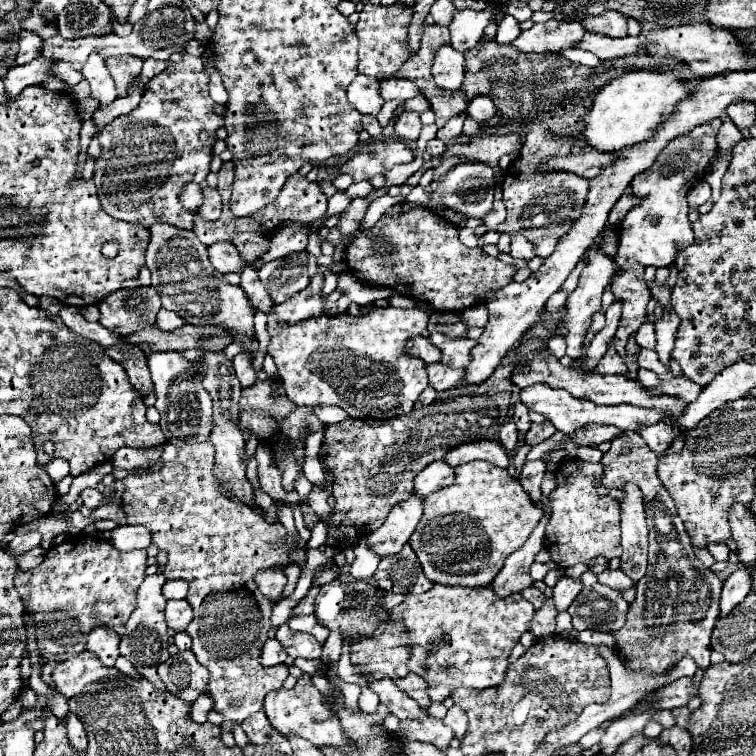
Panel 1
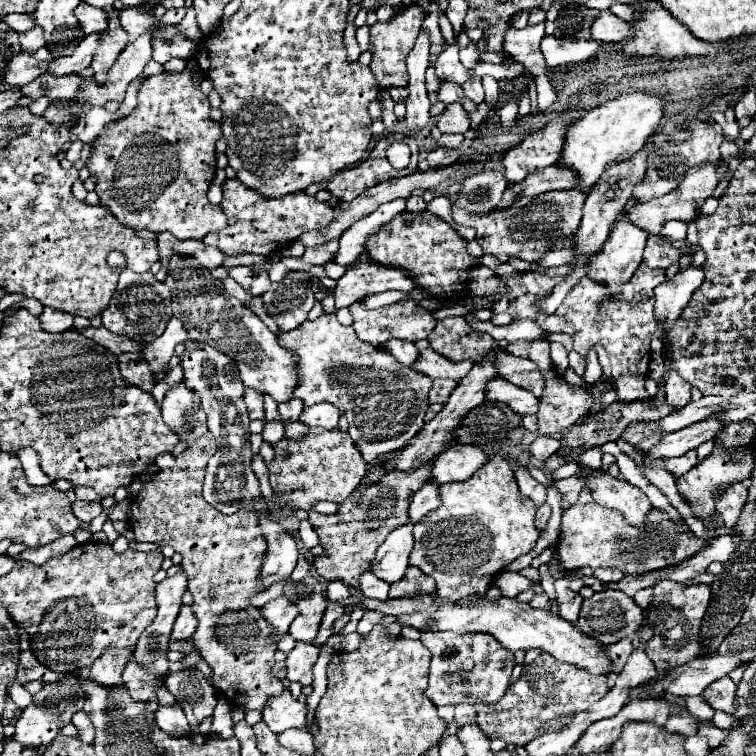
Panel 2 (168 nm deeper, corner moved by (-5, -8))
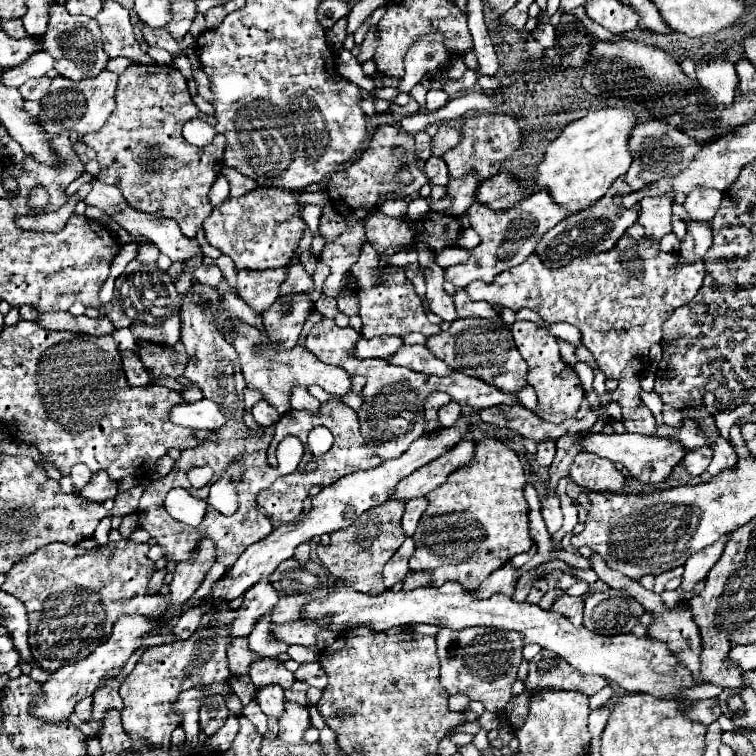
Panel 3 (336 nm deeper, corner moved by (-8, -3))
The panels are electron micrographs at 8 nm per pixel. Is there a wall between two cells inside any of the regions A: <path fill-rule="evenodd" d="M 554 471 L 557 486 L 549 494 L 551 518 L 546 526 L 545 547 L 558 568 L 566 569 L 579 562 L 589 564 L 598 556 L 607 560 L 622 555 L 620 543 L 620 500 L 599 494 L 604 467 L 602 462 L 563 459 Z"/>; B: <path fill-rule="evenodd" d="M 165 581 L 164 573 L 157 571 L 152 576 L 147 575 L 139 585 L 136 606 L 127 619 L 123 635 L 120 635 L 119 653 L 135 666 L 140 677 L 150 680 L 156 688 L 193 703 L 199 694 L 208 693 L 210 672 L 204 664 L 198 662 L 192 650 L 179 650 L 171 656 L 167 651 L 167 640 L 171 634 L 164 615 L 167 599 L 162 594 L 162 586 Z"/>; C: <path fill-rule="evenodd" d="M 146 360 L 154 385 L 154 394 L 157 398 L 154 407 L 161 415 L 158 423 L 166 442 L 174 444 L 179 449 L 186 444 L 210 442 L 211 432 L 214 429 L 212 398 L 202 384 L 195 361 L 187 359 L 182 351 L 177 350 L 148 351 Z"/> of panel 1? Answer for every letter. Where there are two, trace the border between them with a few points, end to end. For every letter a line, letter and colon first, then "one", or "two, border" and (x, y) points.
A: one
B: two, border (169, 655), (157, 668), (158, 677), (166, 689)
C: one

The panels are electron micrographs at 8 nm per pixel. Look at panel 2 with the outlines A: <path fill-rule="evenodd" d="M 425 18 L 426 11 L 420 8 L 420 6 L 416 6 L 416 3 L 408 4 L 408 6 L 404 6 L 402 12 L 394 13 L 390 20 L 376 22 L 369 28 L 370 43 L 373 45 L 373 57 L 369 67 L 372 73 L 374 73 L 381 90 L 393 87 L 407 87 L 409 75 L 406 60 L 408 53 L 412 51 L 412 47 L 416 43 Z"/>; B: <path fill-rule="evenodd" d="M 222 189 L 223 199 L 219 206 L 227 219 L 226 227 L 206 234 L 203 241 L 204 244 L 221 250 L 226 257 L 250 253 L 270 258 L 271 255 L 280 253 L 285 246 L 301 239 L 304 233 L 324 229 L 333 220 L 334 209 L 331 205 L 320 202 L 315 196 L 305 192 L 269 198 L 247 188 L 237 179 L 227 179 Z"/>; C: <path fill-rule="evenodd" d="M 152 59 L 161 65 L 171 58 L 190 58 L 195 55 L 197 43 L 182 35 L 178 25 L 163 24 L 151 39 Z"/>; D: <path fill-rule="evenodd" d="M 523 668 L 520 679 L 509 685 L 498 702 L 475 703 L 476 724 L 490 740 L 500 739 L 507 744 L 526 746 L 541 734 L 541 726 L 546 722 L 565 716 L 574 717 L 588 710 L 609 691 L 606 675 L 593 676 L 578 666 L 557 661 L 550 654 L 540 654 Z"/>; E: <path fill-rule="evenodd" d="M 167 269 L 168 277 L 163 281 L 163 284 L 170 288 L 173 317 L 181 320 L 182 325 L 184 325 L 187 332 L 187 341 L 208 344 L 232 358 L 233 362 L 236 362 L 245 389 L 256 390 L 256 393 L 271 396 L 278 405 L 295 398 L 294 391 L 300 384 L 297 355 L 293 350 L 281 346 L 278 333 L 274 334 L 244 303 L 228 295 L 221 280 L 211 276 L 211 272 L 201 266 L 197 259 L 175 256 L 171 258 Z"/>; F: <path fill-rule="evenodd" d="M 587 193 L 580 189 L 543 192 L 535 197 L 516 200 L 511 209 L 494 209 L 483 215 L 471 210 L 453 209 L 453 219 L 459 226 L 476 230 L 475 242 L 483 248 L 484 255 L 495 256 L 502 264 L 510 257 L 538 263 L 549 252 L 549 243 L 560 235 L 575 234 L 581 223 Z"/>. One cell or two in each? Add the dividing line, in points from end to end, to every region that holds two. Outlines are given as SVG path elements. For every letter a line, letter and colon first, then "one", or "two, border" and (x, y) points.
A: one
B: one
C: one
D: one
E: one
F: one

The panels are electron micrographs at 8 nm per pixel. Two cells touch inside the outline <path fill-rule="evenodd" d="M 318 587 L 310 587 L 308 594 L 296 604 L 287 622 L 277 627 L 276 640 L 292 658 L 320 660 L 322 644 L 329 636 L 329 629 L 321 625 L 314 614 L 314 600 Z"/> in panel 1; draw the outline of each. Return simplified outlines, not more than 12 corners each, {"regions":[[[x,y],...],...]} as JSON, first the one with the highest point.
{"regions":[[[318,587],[294,607],[291,630],[309,633],[322,645],[330,631],[314,614]],[[277,627],[276,640],[292,658],[320,660],[321,643],[309,633]]]}

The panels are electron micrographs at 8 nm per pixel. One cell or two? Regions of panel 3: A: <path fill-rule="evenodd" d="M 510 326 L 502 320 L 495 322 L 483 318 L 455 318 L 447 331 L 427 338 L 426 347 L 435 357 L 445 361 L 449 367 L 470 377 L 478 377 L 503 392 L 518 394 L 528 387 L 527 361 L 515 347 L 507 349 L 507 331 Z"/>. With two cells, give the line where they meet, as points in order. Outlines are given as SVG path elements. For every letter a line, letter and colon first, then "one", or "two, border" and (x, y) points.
A: one

